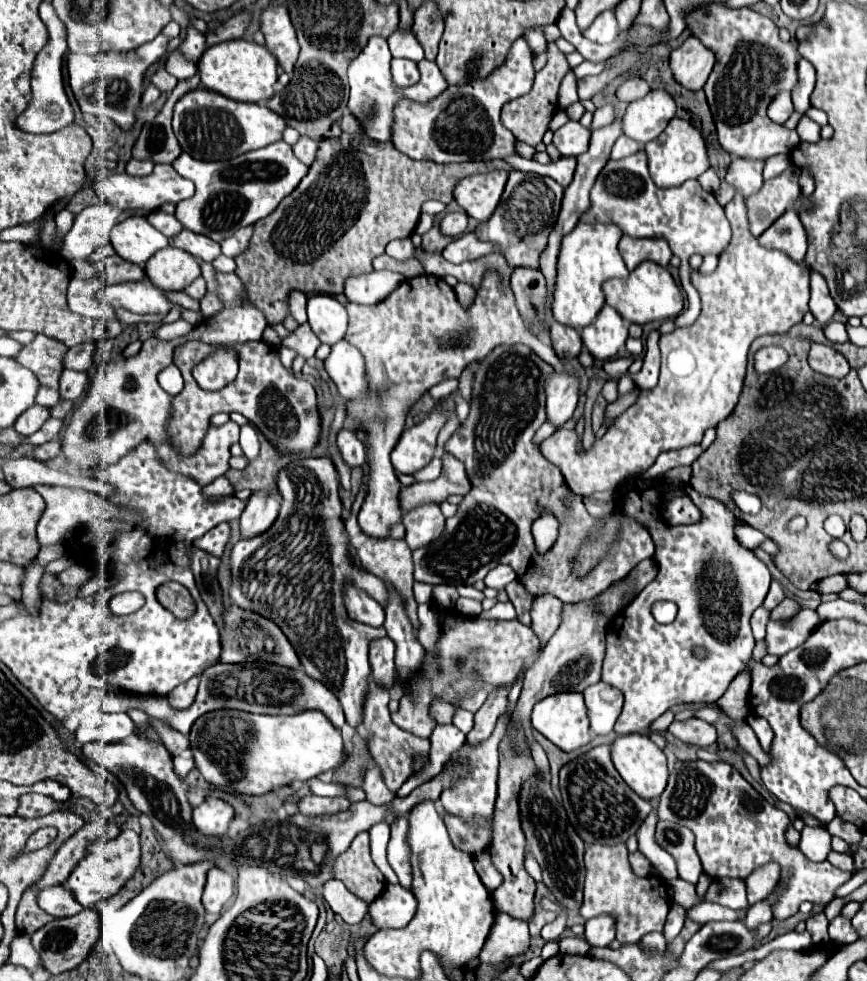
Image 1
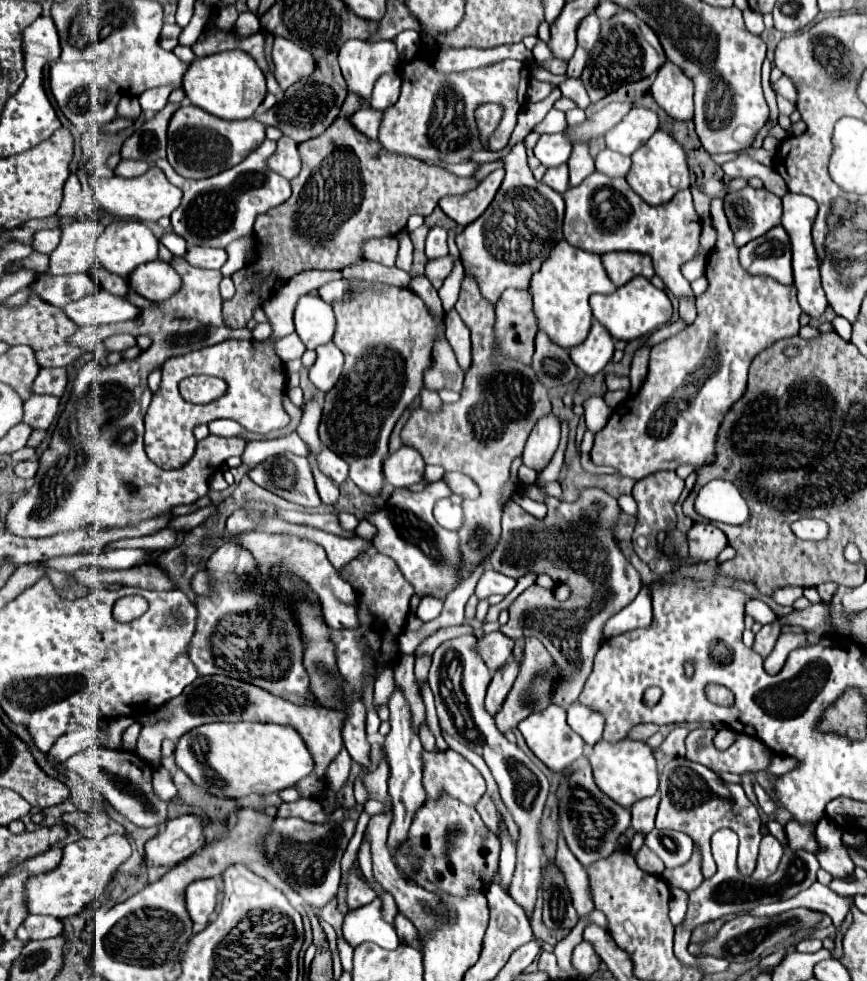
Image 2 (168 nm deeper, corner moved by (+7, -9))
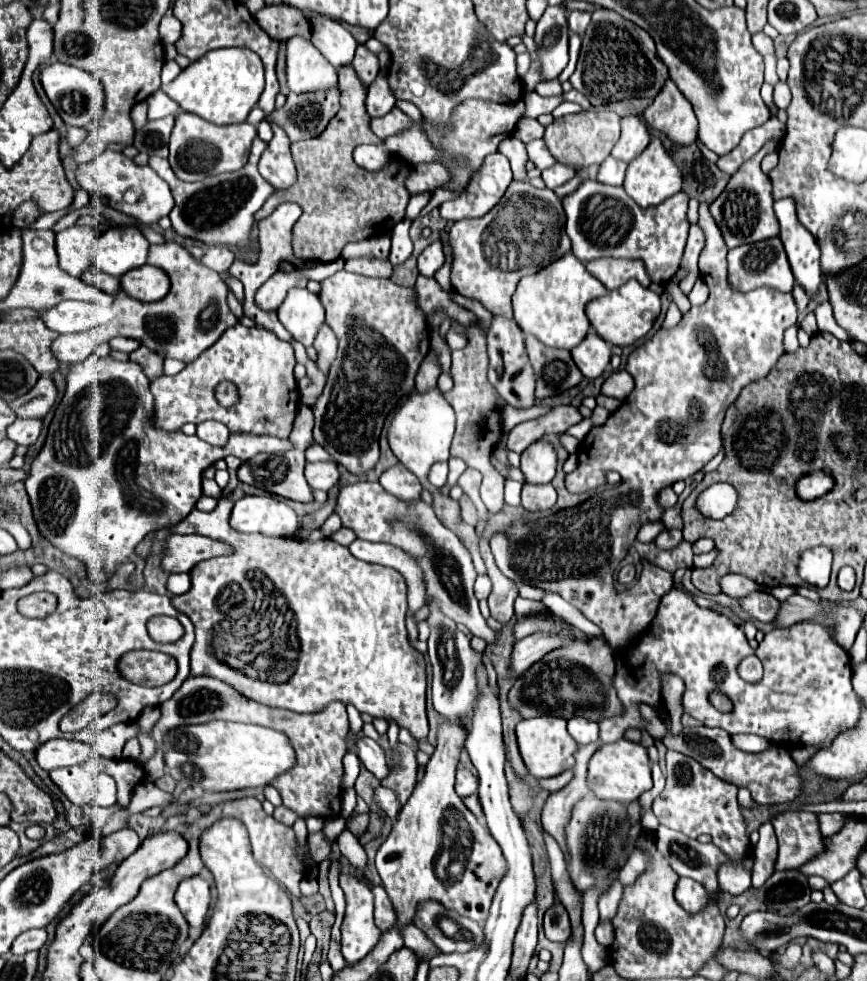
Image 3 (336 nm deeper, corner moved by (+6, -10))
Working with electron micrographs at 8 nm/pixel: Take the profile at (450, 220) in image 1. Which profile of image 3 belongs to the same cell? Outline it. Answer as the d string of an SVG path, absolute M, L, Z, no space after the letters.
M433 241L417 259L417 269L425 277L433 277L433 273L443 265L443 247L441 241Z

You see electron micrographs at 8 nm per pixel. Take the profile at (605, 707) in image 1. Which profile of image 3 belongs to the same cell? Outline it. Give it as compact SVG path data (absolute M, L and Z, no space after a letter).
M573 717L567 721L567 729L569 729L569 735L579 743L579 745L585 745L585 743L593 743L599 739L599 725L585 719L585 717Z

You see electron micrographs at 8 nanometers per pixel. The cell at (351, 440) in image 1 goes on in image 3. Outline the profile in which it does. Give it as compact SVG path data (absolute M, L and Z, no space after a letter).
M333 461L325 463L307 463L305 465L305 479L311 489L329 491L339 481L339 471Z

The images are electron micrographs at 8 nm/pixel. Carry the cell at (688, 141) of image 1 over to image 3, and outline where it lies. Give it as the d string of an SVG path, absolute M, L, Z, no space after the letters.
M657 137L651 139L649 147L637 157L633 159L633 163L629 163L627 167L627 175L625 175L625 183L623 189L625 193L641 207L653 207L663 203L665 199L669 199L671 195L681 191L681 173L677 171L677 165L673 163L673 159L669 157L669 153L665 151L665 147L661 145L661 141Z

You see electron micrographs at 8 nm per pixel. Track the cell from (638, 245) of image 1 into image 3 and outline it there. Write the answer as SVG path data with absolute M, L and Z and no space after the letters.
M595 259L595 261L589 261L585 267L607 289L617 289L629 279L637 279L643 287L649 287L651 283L649 275L645 275L643 263L633 259L629 261L627 259Z

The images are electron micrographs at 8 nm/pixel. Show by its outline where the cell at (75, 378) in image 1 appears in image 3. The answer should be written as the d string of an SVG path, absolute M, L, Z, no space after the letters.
M15 419L7 431L7 439L15 445L33 445L41 433L41 419Z

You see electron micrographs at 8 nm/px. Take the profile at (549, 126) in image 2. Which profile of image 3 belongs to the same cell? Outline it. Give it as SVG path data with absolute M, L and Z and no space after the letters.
M519 119L517 129L515 129L515 137L519 137L523 143L529 143L533 139L541 139L545 133L545 127L537 121L537 119Z

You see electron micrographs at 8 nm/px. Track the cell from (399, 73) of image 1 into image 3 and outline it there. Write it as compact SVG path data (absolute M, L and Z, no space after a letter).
M379 73L377 79L369 85L365 107L373 119L387 115L395 107L395 95L393 95L393 91L389 91L389 83L385 79L385 73Z

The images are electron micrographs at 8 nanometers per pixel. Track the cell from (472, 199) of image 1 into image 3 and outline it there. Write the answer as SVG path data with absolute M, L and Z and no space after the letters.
M491 153L485 157L479 171L471 177L469 187L457 199L439 205L441 217L447 221L483 217L499 203L509 183L511 183L509 159L501 153Z

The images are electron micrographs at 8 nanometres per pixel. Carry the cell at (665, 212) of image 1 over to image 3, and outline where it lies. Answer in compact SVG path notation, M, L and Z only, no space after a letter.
M583 181L571 195L563 197L565 209L565 231L573 245L573 255L587 263L601 257L639 259L645 263L647 275L653 283L669 283L677 273L683 249L687 243L689 221L687 221L689 197L681 191L669 197L657 207L637 207L623 187L609 187L597 181Z

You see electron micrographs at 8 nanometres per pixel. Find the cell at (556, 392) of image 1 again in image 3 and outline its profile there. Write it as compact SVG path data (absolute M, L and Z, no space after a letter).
M537 441L521 453L519 469L523 471L525 483L529 485L551 483L551 479L555 477L555 467L557 467L555 449L545 441Z

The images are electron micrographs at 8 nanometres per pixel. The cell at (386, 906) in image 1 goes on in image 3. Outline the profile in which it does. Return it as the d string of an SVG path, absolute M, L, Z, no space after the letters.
M341 873L339 885L345 893L345 919L341 925L341 939L343 939L343 957L349 965L361 961L373 945L377 945L377 939L381 937L381 931L373 923L373 893L371 887L357 879L355 875Z

